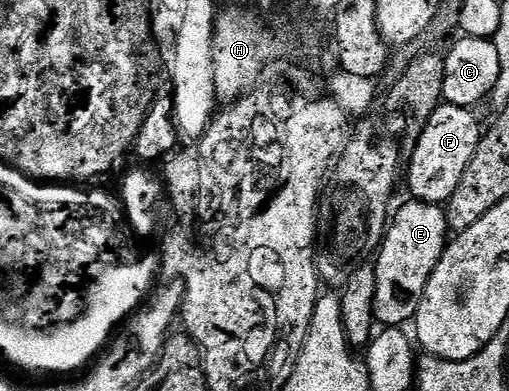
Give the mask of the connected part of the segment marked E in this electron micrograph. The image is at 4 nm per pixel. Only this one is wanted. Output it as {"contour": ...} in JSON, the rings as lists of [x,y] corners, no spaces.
{"contour":[[[409,200],[406,206],[396,207],[385,236],[375,254],[377,283],[373,301],[374,319],[385,328],[401,328],[417,316],[427,280],[441,259],[447,245],[446,211],[432,202]]]}

